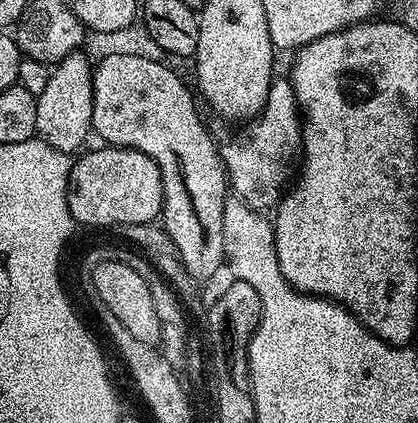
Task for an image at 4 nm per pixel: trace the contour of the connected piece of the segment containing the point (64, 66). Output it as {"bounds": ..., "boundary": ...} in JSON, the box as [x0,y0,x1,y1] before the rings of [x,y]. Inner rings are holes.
{"bounds":[35,51,94,154],"boundary":[[[84,51],[70,52],[62,60],[52,65],[49,73],[47,87],[43,94],[36,96],[37,109],[35,110],[35,122],[37,123],[36,135],[46,140],[55,150],[66,154],[73,154],[78,151],[77,147],[85,140],[85,135],[90,135],[93,126],[93,70],[94,65],[84,56]]]}

